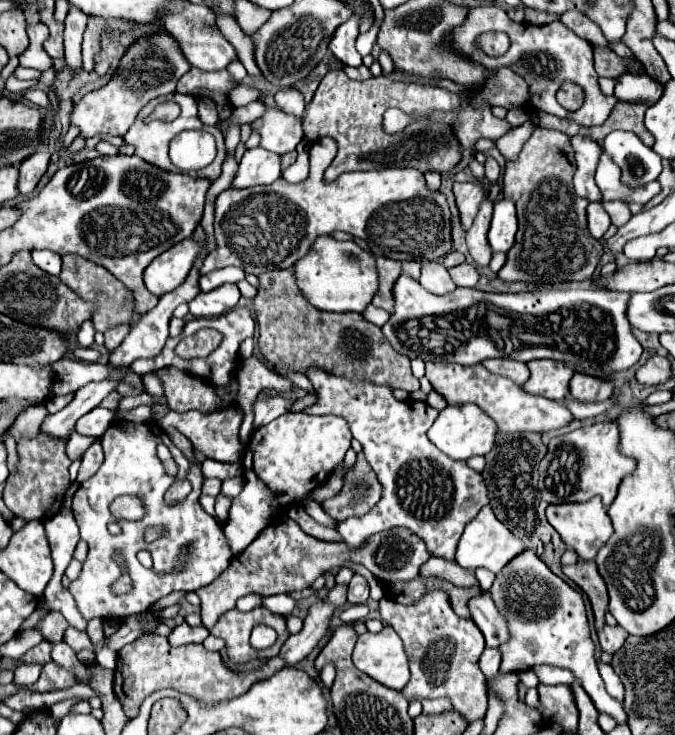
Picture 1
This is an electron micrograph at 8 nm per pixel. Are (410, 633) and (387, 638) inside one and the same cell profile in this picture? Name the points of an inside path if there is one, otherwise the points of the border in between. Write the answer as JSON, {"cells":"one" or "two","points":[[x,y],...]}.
{"cells":"two","points":[[385,624],[392,626],[393,630],[401,637],[405,652],[409,657],[411,679],[409,680],[409,685],[405,686],[403,691]]}

